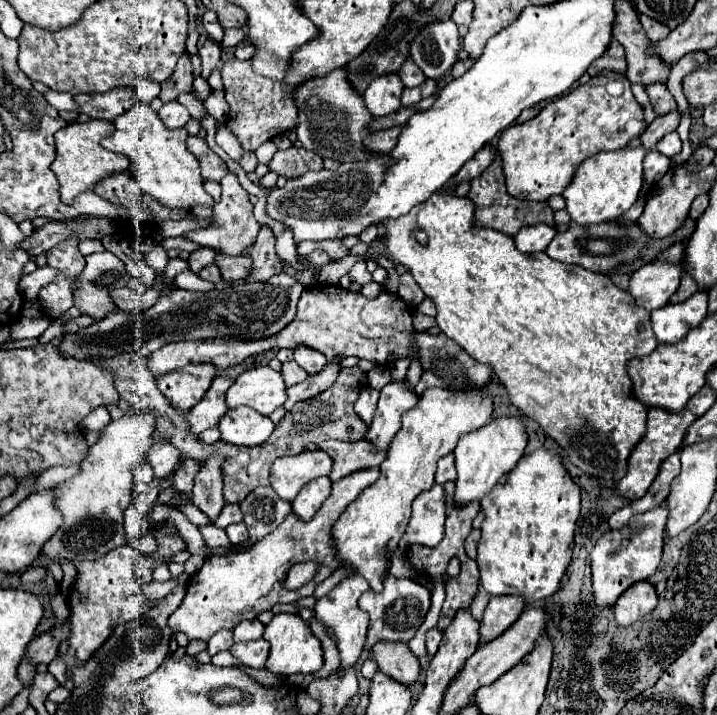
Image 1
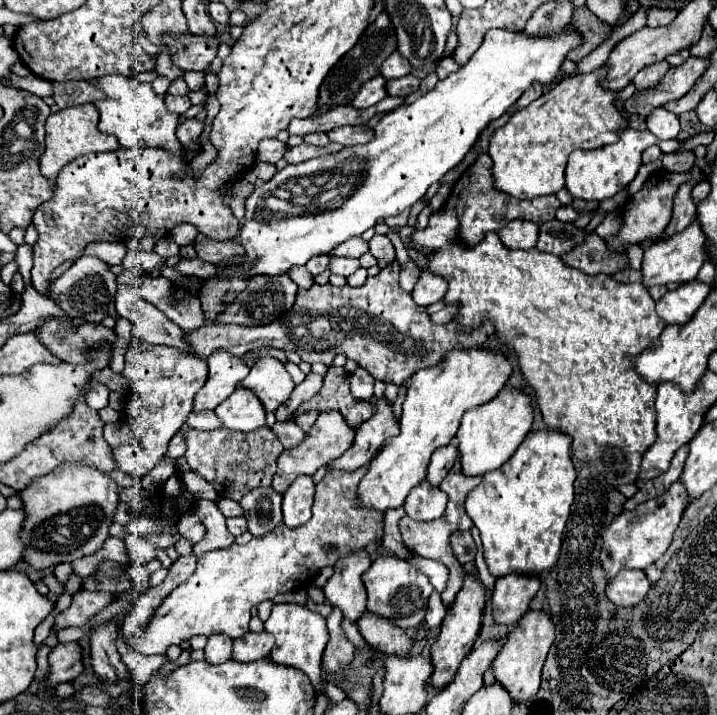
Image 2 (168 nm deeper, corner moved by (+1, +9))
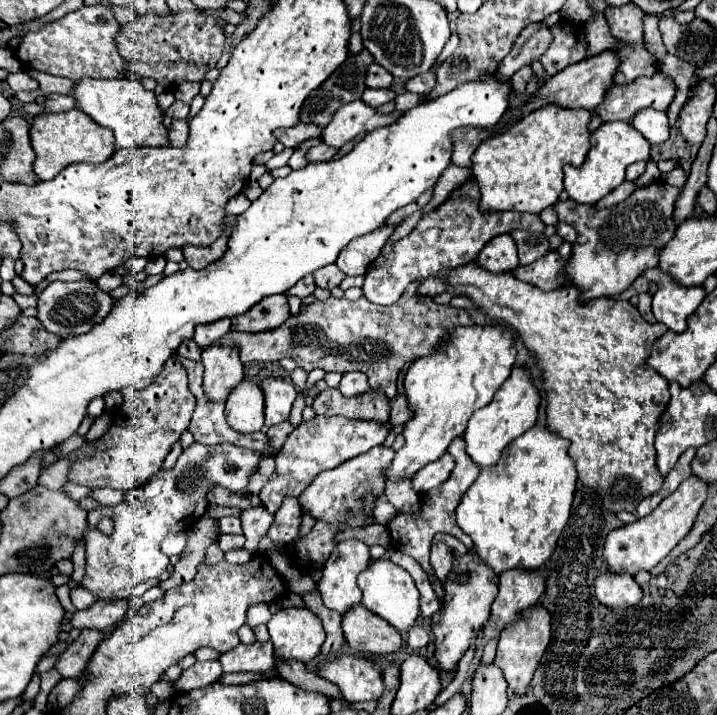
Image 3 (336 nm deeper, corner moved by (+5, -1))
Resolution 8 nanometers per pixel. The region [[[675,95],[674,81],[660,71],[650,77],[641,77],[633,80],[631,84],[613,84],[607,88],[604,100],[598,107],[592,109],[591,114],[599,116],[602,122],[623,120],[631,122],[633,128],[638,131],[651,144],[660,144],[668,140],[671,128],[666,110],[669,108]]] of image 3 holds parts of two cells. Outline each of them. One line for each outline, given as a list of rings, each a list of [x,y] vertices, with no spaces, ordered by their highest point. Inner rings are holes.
[[[660,71],[650,77],[641,77],[631,84],[613,84],[607,88],[604,100],[591,114],[599,116],[602,122],[623,120],[631,122],[634,114],[642,108],[666,111],[675,95],[674,81]]]
[[[642,108],[631,120],[633,128],[651,144],[660,144],[668,140],[671,128],[666,111],[654,108]]]

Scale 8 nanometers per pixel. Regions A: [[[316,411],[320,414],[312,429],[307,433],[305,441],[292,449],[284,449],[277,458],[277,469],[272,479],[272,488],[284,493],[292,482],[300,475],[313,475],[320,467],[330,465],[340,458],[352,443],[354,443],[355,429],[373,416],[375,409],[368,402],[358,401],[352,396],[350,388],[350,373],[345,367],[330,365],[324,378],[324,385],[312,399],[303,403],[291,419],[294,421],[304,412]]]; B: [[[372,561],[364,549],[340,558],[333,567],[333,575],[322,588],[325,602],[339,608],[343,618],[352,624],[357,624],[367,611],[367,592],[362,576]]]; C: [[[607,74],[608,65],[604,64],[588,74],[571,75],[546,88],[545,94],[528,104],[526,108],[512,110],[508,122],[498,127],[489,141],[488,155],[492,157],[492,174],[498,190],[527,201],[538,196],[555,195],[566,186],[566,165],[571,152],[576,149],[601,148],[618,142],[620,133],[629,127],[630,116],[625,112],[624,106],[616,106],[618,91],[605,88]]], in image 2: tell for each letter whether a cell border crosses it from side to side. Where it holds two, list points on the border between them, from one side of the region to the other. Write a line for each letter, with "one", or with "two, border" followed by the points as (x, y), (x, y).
A: two, border (320, 413), (322, 411), (336, 410), (344, 421), (354, 429)
B: one
C: one

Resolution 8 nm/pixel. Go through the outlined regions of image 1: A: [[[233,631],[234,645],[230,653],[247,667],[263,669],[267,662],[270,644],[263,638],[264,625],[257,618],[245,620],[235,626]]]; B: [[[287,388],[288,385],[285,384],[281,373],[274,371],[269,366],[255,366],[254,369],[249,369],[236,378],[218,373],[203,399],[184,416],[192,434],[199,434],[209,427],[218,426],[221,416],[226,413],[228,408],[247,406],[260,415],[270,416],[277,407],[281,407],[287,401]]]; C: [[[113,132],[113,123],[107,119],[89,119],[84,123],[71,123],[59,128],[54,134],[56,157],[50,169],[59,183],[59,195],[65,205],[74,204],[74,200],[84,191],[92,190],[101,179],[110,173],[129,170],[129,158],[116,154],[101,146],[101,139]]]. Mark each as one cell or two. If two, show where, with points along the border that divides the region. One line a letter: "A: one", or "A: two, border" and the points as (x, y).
A: two, border (261, 638), (247, 640), (234, 643)
B: two, border (236, 378), (225, 394), (227, 408)
C: one

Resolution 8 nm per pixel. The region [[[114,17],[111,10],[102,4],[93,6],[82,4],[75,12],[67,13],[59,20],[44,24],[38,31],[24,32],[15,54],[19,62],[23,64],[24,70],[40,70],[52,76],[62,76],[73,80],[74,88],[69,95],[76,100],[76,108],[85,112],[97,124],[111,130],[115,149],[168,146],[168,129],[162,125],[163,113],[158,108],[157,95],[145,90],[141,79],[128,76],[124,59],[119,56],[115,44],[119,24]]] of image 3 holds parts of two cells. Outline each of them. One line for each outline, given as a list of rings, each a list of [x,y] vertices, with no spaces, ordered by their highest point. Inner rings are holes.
[[[82,4],[75,12],[44,24],[38,31],[24,32],[15,54],[23,64],[24,70],[40,70],[73,81],[85,77],[102,79],[127,77],[124,59],[119,56],[115,44],[119,24],[114,17],[111,10],[102,4],[93,6]]]
[[[80,78],[74,81],[70,94],[76,100],[76,108],[85,112],[97,124],[105,126],[114,136],[115,149],[133,147],[168,146],[168,129],[162,125],[163,113],[158,108],[157,95],[145,90],[141,79],[121,78]]]

